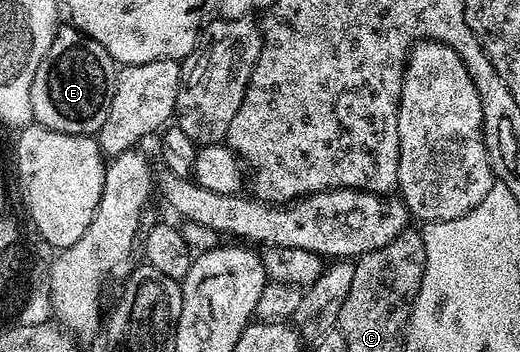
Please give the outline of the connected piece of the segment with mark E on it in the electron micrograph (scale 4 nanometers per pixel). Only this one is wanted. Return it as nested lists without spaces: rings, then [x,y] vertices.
[[[72,24],[62,25],[58,29],[57,35],[51,40],[51,48],[47,48],[47,56],[43,56],[43,64],[39,64],[39,69],[35,71],[35,80],[31,80],[31,112],[33,113],[33,122],[38,126],[45,126],[55,132],[64,134],[83,134],[86,136],[96,135],[97,131],[103,128],[103,120],[107,120],[107,108],[111,108],[111,96],[113,95],[113,79],[115,77],[115,63],[107,48],[91,38],[89,33],[84,30],[78,30]]]

